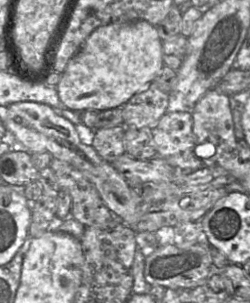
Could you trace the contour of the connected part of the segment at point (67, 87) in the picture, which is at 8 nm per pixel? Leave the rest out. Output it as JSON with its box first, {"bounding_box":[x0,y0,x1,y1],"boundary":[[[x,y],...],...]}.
{"bounding_box":[56,21,163,112],"boundary":[[[146,21],[109,24],[98,27],[89,35],[60,75],[56,90],[64,106],[75,112],[114,109],[122,107],[133,95],[146,90],[163,66],[162,41],[156,26]]]}

